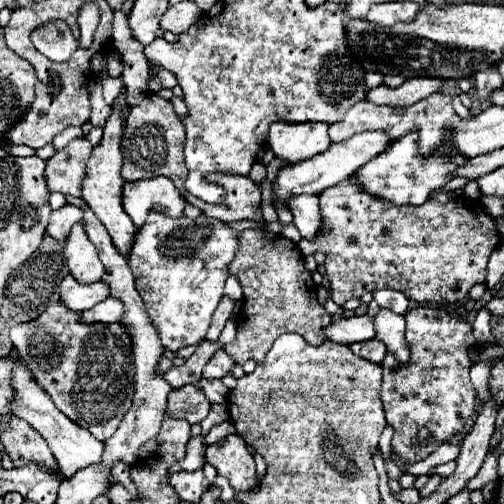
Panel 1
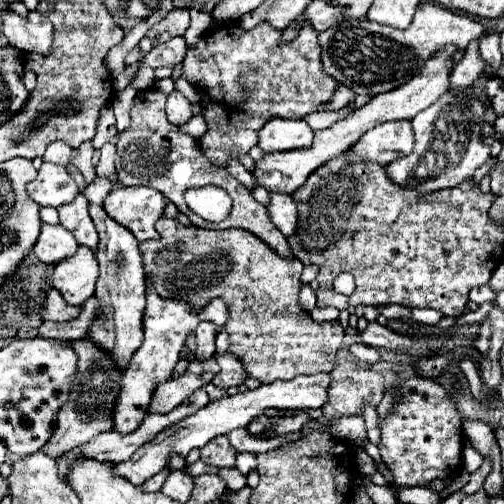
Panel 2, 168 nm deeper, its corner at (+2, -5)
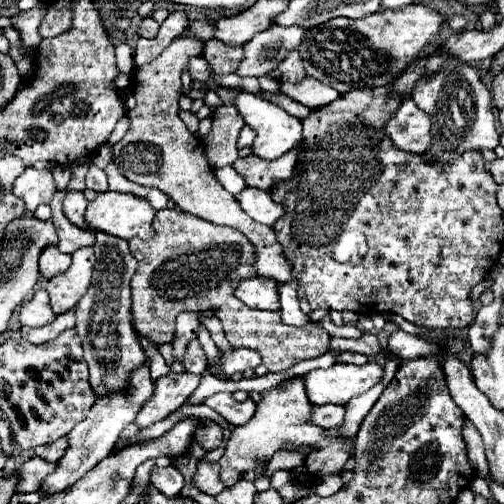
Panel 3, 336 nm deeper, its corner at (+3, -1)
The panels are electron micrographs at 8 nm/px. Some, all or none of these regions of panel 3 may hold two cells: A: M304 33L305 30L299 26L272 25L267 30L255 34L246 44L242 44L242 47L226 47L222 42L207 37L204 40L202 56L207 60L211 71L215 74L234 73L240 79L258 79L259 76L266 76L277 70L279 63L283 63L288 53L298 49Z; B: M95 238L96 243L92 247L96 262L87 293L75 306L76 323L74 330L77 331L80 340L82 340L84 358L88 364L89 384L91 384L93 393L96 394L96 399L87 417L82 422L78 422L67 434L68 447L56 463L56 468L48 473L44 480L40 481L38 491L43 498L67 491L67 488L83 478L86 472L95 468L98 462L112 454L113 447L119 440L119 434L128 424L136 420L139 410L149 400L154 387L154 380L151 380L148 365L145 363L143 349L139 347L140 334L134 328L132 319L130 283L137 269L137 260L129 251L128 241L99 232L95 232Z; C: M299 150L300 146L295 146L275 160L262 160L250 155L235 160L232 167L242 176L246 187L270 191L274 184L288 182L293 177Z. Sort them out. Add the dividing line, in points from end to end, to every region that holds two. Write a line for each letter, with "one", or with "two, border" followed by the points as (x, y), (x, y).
A: two, border (242, 47), (243, 54), (235, 66), (234, 72)
B: two, border (144, 362), (130, 374), (130, 385), (124, 391), (96, 397)
C: one

